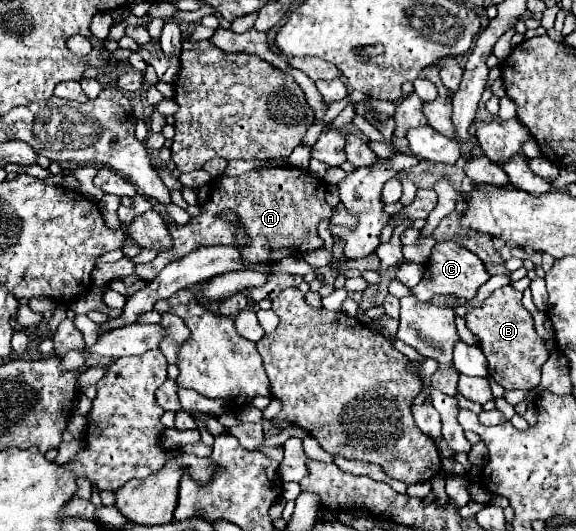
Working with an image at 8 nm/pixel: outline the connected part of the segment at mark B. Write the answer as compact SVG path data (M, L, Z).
M513 285L497 289L479 309L467 313L467 327L479 337L479 347L489 363L489 377L493 377L505 391L509 389L535 389L541 381L541 365L549 359L549 351L535 333L533 317L521 303L521 291Z

